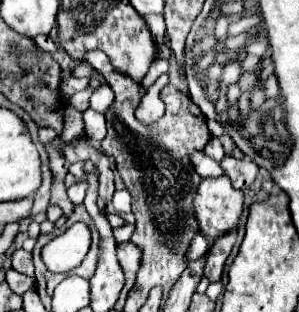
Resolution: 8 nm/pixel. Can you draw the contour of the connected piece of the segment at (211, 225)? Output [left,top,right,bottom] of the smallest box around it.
[194,176,244,244]

